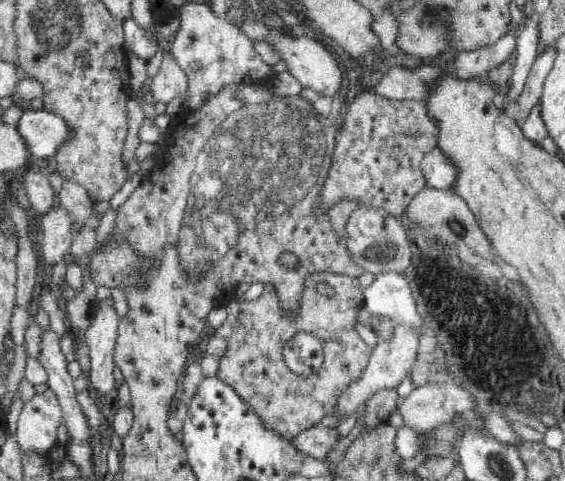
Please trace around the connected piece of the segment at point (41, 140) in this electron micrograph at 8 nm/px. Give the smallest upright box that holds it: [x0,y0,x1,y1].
[16,110,71,161]

